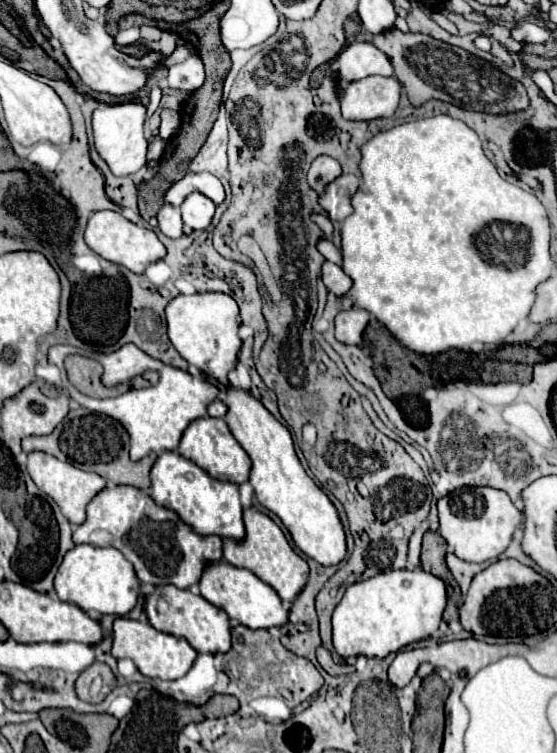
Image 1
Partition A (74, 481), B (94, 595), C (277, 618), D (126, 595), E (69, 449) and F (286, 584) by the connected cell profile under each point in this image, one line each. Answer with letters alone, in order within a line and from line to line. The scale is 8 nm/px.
A
B D
C
E
F

